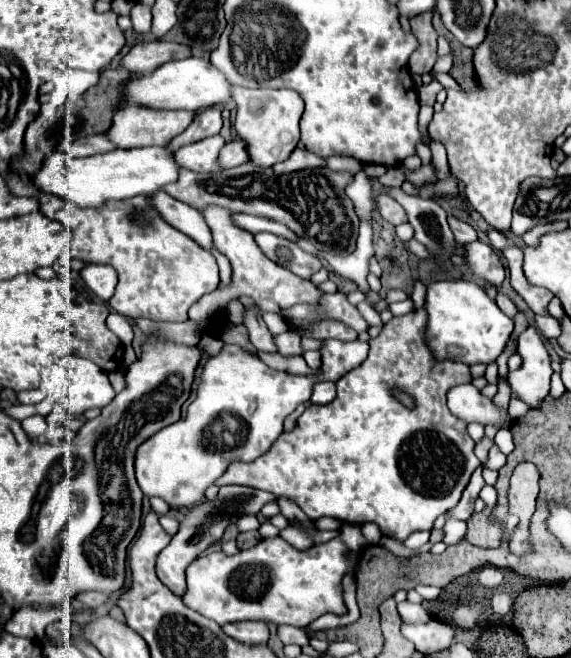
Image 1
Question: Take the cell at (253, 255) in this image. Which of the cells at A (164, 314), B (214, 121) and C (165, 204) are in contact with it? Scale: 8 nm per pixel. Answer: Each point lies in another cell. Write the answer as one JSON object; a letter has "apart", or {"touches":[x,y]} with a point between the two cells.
{"A":{"touches":[198,300]},"B":"apart","C":{"touches":[208,227]}}

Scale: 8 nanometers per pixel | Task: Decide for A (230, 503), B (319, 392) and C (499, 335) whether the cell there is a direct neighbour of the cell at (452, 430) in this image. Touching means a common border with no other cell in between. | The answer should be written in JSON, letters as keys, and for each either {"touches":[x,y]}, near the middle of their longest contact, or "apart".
{"A":{"touches":[251,486]},"B":{"touches":[331,400]},"C":{"touches":[431,352]}}

